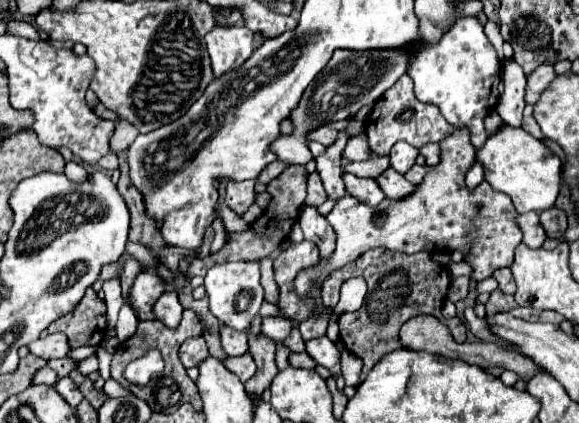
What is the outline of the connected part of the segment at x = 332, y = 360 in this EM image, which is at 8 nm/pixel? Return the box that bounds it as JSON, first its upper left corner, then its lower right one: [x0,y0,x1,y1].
[306,337,344,391]

